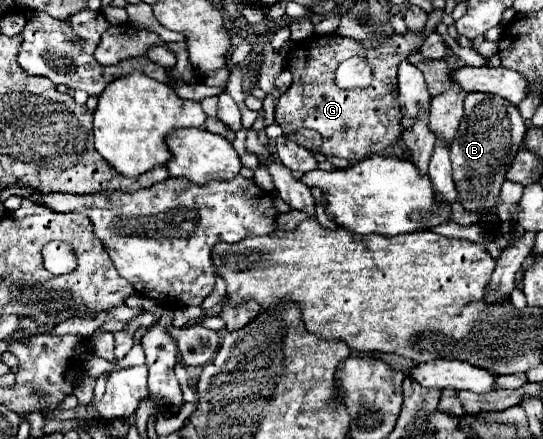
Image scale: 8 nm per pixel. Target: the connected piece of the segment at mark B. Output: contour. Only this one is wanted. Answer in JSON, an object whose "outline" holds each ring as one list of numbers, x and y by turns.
{"outline":[[472,92,464,100,464,118,460,120,458,132,450,144,452,178,458,188,462,206,470,212,486,212,498,202,500,186,504,182,504,168,508,160,520,150,520,142,526,134,524,118,518,108,496,94]]}

